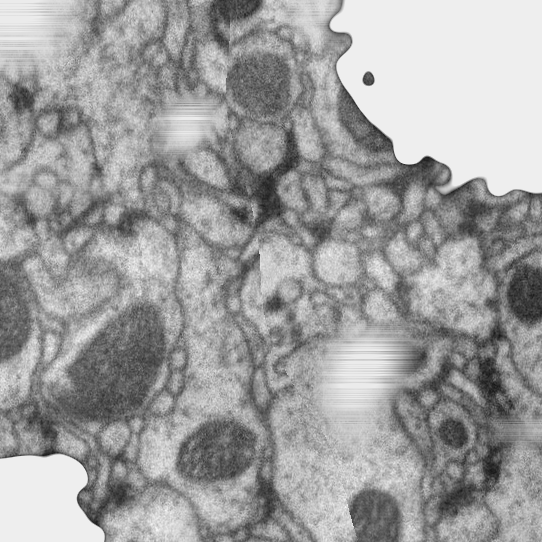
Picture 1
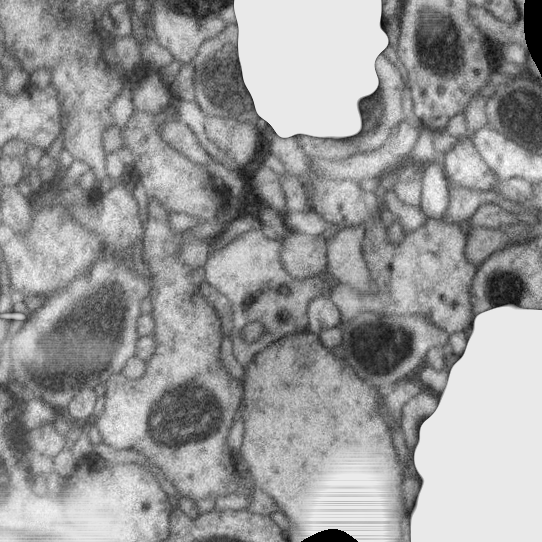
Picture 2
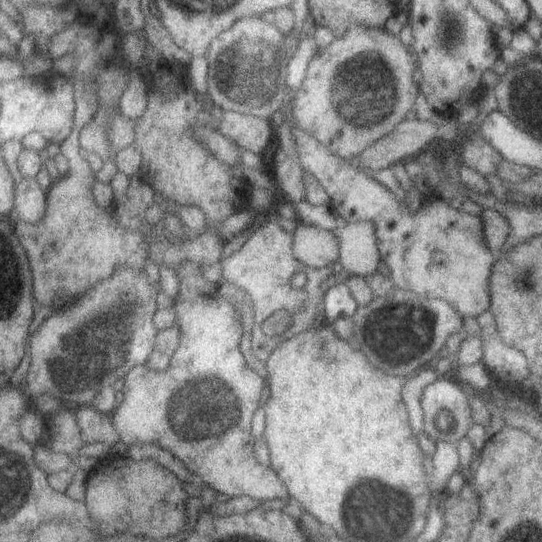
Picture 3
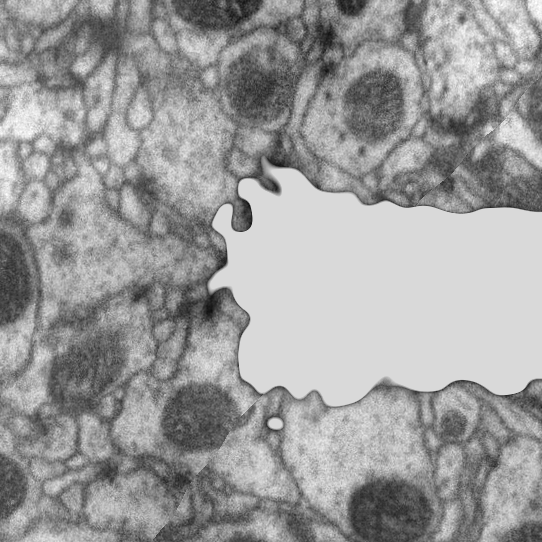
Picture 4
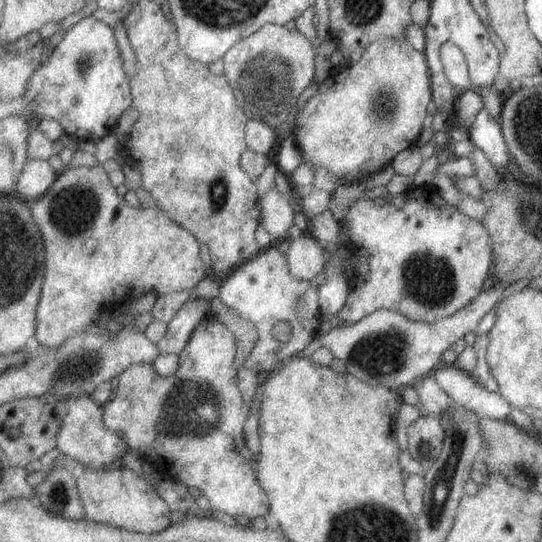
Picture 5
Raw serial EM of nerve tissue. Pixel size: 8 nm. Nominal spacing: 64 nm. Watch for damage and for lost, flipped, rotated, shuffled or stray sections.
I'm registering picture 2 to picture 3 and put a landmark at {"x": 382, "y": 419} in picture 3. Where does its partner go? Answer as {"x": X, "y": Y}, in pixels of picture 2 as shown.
{"x": 363, "y": 427}

